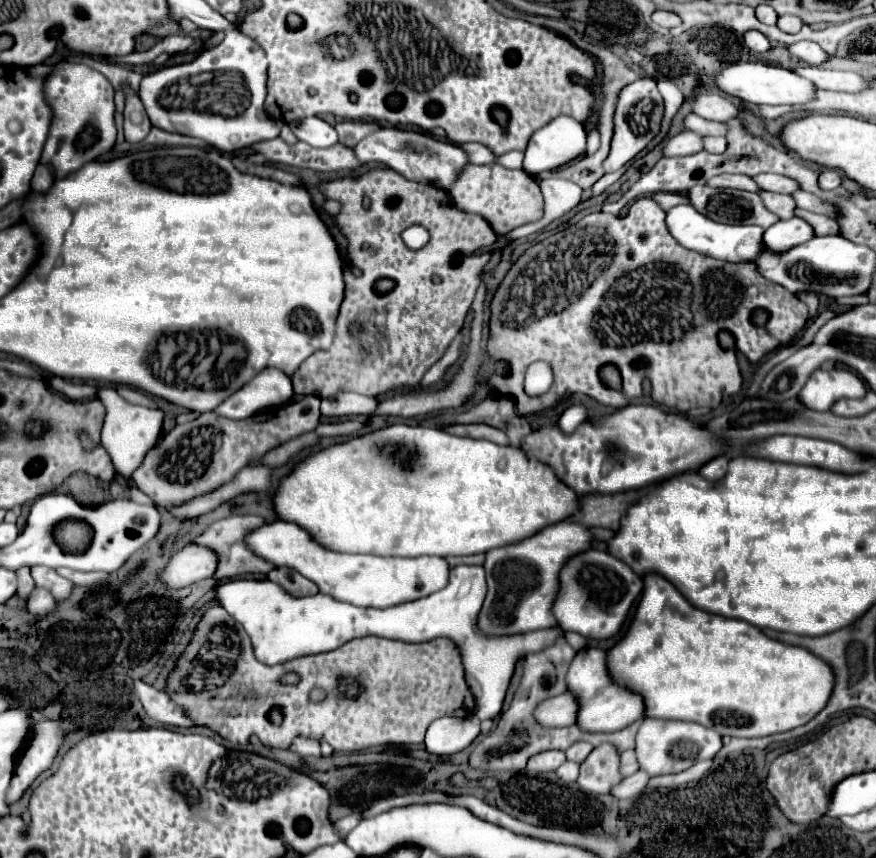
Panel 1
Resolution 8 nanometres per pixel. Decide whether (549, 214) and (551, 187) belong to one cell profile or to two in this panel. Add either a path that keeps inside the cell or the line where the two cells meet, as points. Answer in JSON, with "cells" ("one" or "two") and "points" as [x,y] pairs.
{"cells":"one","points":[[552,201]]}

